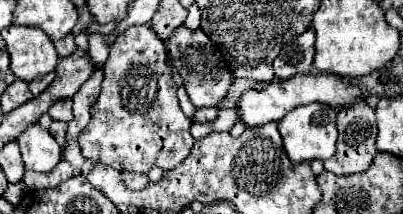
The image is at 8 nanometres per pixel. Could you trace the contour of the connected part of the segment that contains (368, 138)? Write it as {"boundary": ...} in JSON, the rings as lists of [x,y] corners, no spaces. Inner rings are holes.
{"boundary":[[[357,102],[353,108],[343,108],[337,114],[337,130],[339,130],[339,140],[337,140],[337,154],[335,158],[329,158],[325,164],[325,170],[333,174],[357,174],[365,172],[375,154],[375,138],[377,138],[377,122],[375,122],[375,110],[367,102]]]}

